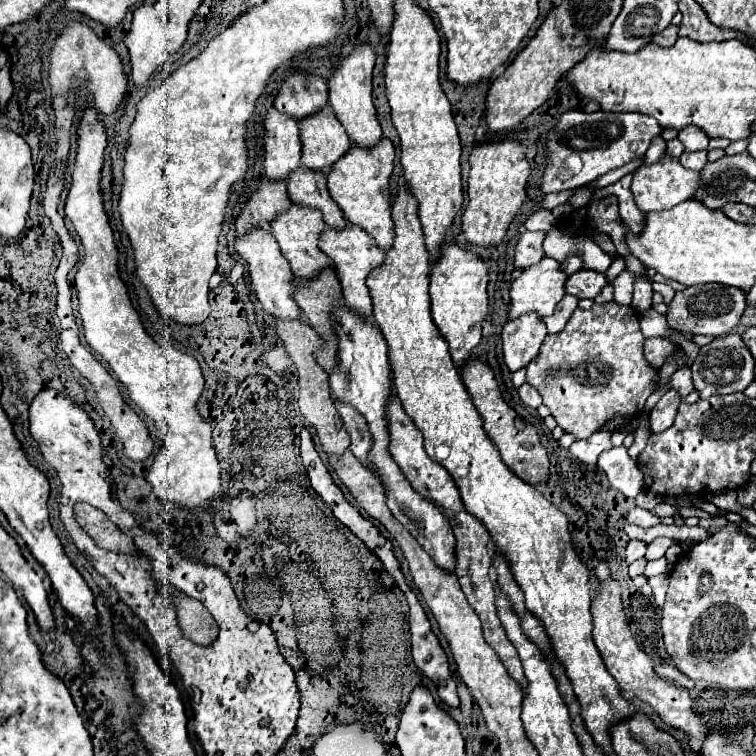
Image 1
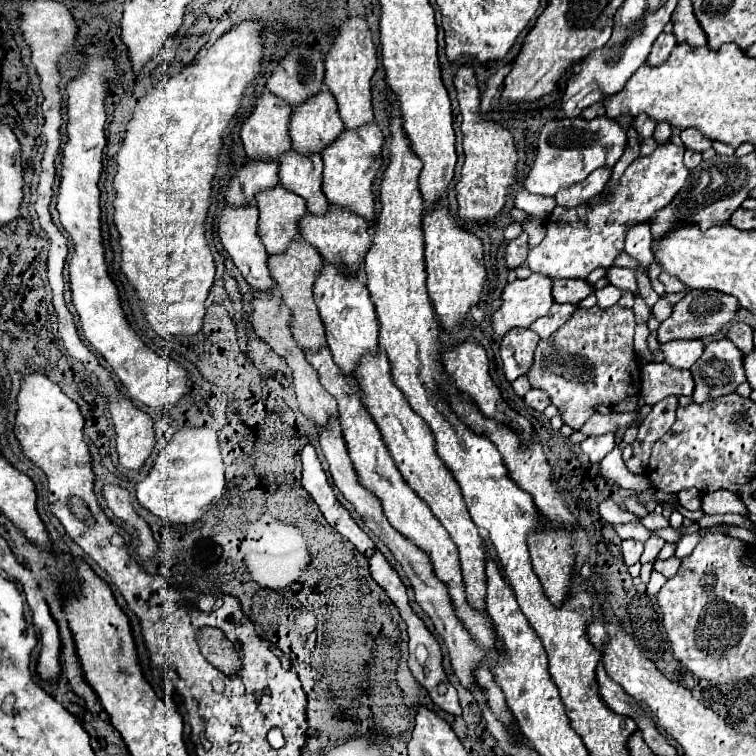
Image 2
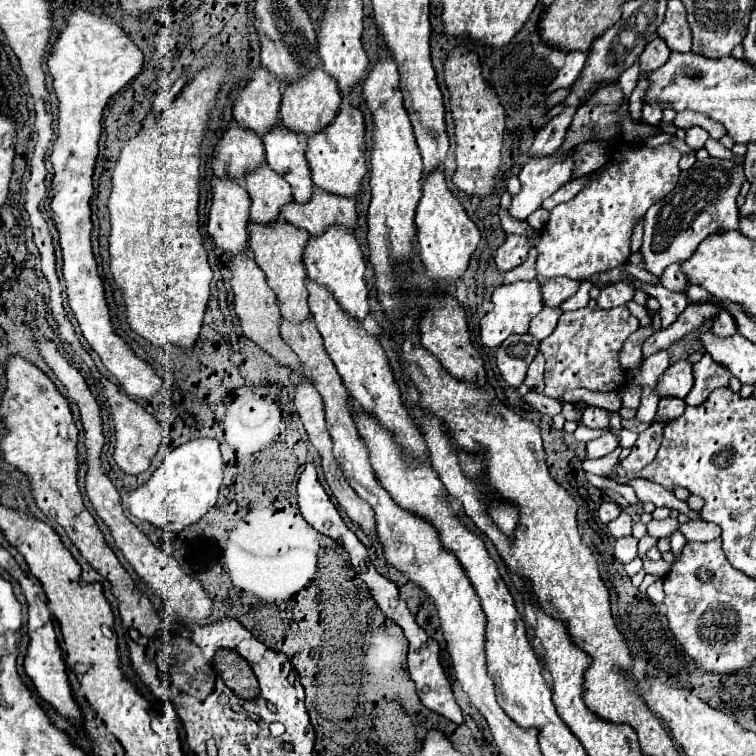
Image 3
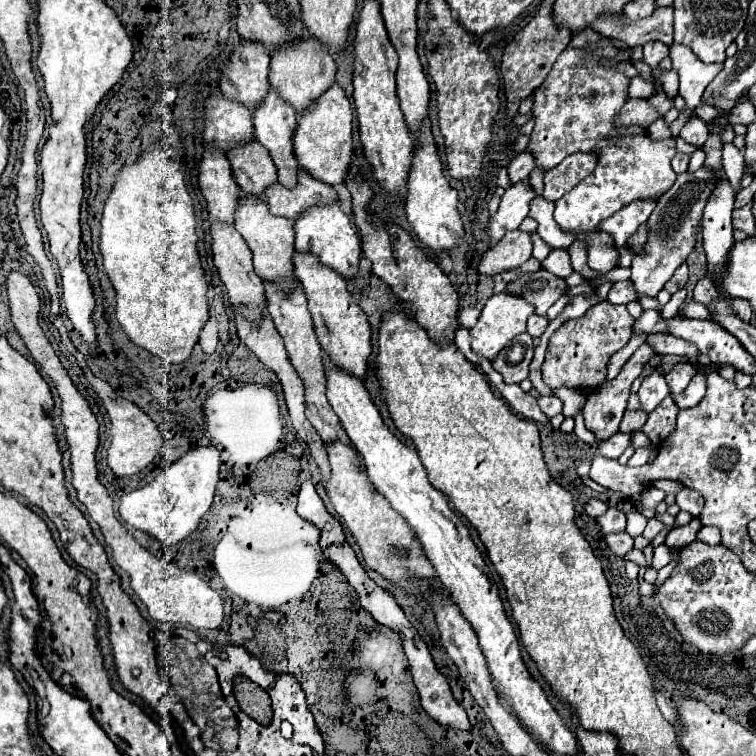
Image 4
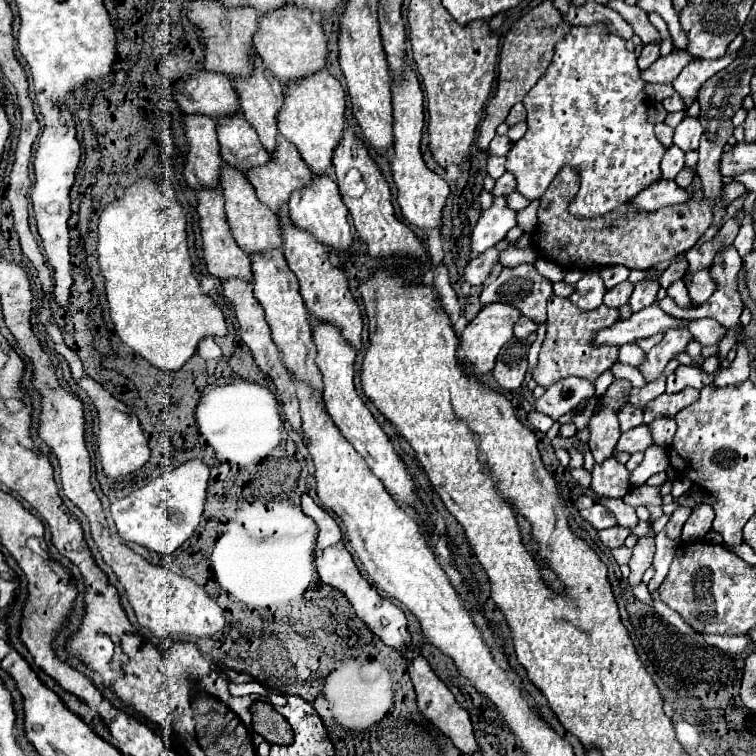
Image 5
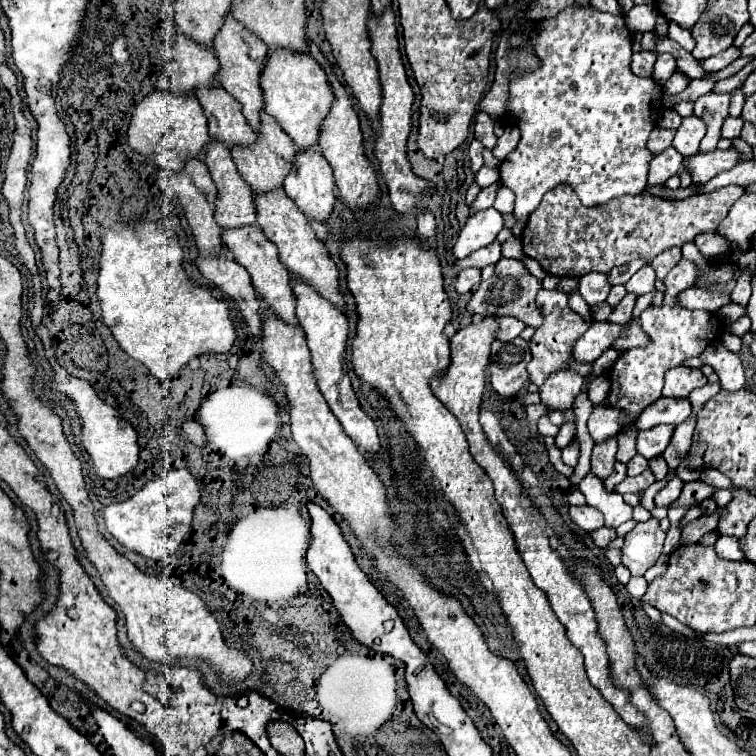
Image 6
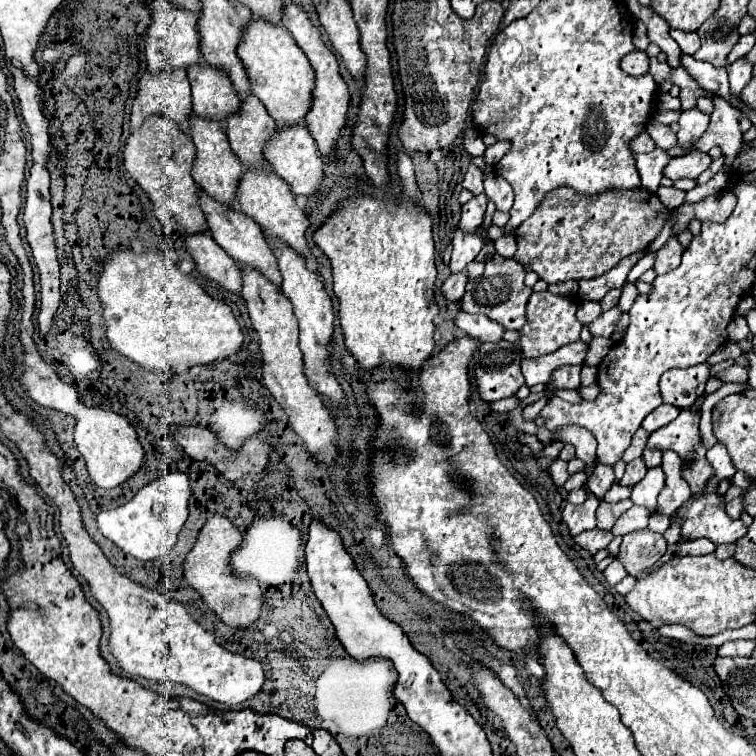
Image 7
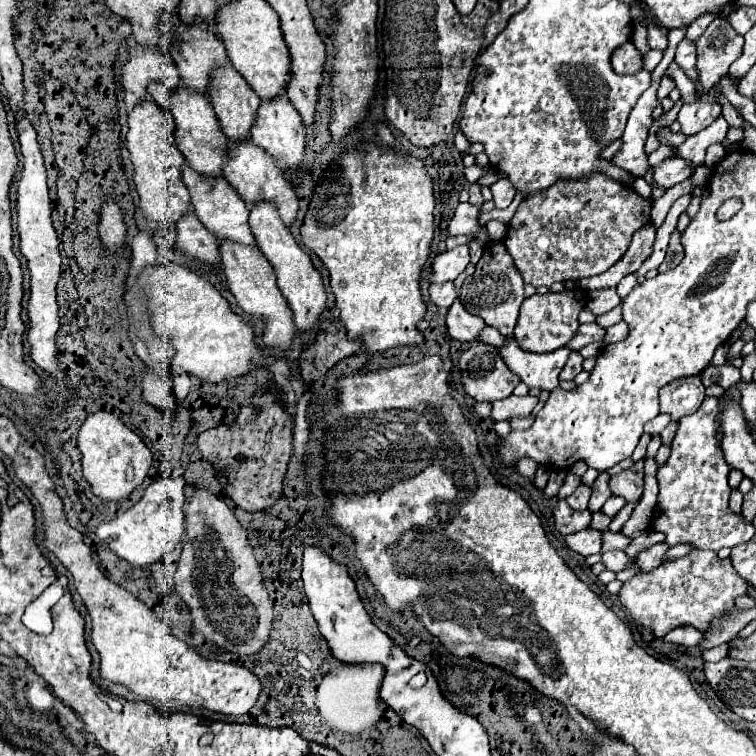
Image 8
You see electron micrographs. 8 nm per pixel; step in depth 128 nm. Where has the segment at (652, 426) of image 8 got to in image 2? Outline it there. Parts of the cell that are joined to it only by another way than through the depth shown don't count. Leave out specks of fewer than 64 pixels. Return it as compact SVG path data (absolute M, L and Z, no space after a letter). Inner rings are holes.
M728 338L710 342L690 372L696 382L692 394L696 404L702 404L708 398L732 394L738 384L746 382L744 352Z

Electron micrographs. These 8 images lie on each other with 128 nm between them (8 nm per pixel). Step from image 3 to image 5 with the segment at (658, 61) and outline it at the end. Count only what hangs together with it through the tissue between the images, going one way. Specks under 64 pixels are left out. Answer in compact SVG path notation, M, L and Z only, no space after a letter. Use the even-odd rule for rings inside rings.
M644 44L642 54L640 54L640 58L638 58L640 70L648 68L650 64L654 64L658 58L660 58L660 44Z

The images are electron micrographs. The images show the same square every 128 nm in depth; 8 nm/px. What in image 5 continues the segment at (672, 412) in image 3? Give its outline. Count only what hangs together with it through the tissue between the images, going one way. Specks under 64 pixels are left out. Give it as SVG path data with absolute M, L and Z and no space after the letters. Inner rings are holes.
M658 416L658 420L652 420L648 424L650 432L652 432L652 440L658 444L658 446L668 446L672 442L672 436L676 432L676 422L674 418L668 418L668 416Z

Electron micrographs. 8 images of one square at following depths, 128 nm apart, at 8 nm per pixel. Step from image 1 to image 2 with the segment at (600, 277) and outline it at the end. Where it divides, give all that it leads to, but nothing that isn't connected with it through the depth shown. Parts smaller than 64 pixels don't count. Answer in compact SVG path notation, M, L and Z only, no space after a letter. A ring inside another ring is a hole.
M554 280L552 288L554 302L570 302L570 304L578 304L592 292L594 286L588 284L588 280Z

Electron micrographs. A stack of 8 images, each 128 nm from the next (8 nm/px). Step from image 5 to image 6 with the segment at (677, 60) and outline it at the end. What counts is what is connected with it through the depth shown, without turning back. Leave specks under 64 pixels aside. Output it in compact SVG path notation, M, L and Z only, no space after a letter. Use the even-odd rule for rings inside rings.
M731 46L726 51L699 62L705 71L716 72L728 66L728 64L739 58L739 56L738 48ZM669 53L658 54L656 60L656 66L654 66L654 72L652 72L652 78L656 80L658 84L664 84L676 70L676 60L674 56Z

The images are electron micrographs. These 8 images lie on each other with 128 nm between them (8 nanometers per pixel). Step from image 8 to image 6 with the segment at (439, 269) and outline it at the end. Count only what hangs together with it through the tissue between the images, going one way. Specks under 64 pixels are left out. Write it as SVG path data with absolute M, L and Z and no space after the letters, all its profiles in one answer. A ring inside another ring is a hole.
M486 208L468 218L454 246L454 256L464 258L470 252L490 246L504 228L504 216L496 208Z

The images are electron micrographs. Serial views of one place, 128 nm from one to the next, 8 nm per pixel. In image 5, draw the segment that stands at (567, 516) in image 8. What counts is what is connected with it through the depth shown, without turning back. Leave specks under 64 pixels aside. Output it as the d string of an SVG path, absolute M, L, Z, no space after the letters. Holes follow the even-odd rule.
M594 504L592 508L582 510L580 514L582 514L582 518L588 520L596 530L604 530L604 528L612 528L612 526L616 526L616 518L614 518L614 514L612 514L606 506L602 506L602 504Z

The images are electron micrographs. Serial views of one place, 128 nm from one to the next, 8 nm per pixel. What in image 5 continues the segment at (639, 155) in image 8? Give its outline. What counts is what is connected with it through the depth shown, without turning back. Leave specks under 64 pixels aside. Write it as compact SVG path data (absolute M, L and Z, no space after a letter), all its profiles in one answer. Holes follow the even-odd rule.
M670 146L668 152L664 154L664 160L662 160L660 168L664 170L666 180L674 180L676 174L684 168L684 152L676 146Z

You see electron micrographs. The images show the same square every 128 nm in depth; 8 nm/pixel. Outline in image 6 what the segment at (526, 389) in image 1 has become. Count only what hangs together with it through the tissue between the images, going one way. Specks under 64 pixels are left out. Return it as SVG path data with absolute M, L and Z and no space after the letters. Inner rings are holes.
M554 372L538 390L542 404L548 410L566 412L572 408L576 396L580 394L584 378L576 372Z

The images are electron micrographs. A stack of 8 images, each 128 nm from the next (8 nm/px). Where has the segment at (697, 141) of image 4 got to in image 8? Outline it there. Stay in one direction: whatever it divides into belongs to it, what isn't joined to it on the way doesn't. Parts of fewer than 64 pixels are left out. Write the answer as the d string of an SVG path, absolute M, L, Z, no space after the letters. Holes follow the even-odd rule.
M694 102L694 104L684 104L680 114L678 114L678 122L682 124L682 134L690 136L696 134L700 130L704 130L708 124L712 124L712 120L716 116L720 116L720 104L712 104L712 102Z

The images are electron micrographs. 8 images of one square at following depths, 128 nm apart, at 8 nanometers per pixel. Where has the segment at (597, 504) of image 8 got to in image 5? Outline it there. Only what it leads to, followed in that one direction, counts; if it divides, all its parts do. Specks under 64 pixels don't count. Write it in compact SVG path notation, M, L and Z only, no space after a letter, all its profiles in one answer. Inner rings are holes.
M624 378L614 380L608 390L598 398L598 412L590 418L590 450L594 460L606 460L612 456L612 448L620 438L620 424L618 424L618 410L628 402L632 384Z

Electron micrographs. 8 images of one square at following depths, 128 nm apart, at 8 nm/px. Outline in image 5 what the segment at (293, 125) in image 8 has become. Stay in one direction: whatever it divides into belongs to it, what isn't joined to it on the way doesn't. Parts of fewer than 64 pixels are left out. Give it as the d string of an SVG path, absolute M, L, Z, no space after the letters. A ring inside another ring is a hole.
M314 174L314 182L310 186L292 194L288 208L290 208L290 220L296 228L312 234L330 252L338 252L338 254L350 252L352 228L348 224L348 208L342 202L342 196L340 196L340 190L338 190L334 176L330 176L330 174L316 176Z

